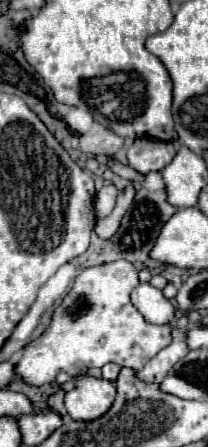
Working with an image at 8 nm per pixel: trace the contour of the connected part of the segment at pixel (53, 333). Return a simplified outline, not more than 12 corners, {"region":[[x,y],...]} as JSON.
{"region":[[126,260],[86,268],[40,342],[26,384],[106,362],[140,370],[172,342],[132,306]]}

